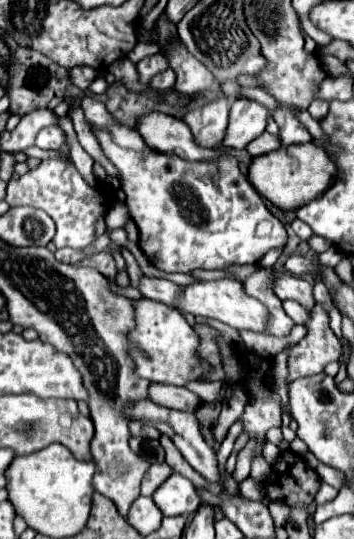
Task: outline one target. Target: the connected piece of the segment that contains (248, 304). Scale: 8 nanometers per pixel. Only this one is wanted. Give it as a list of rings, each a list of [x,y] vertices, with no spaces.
[[[216,280],[216,282],[198,282],[192,286],[186,286],[182,298],[176,300],[174,306],[180,306],[194,316],[216,318],[236,330],[252,330],[252,332],[262,334],[268,328],[266,306],[262,302],[254,300],[254,296],[248,296],[244,292],[244,284],[240,280]]]

